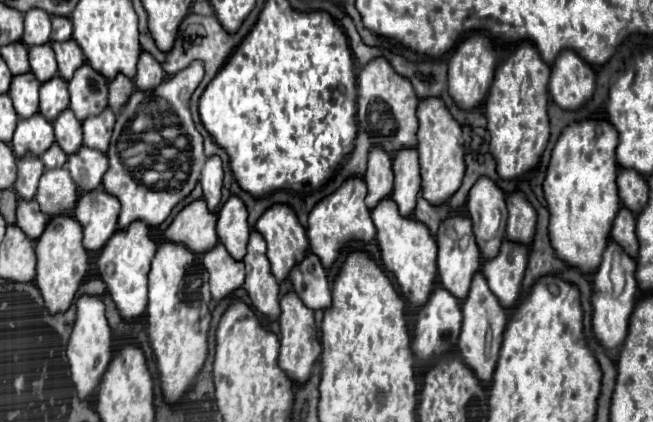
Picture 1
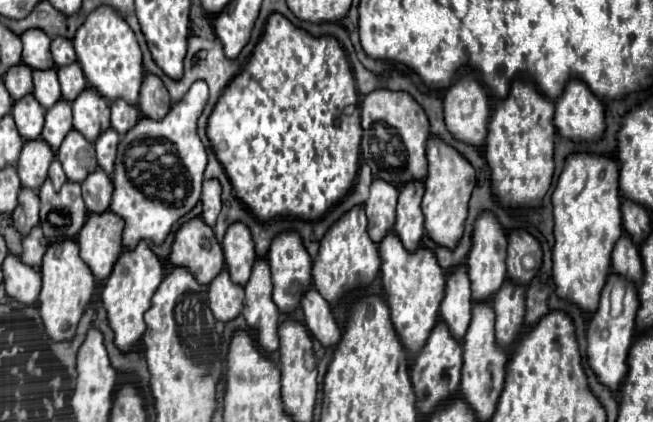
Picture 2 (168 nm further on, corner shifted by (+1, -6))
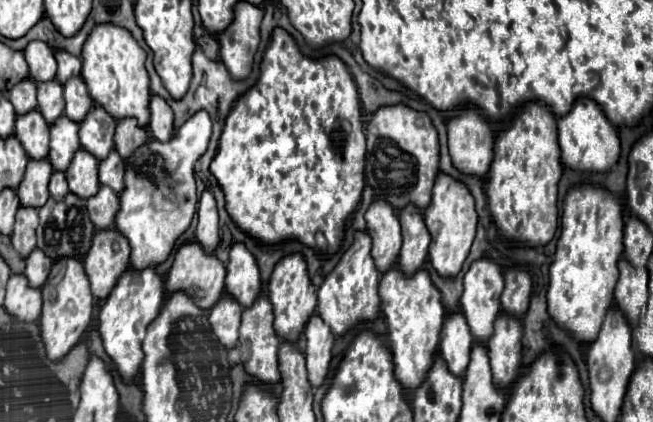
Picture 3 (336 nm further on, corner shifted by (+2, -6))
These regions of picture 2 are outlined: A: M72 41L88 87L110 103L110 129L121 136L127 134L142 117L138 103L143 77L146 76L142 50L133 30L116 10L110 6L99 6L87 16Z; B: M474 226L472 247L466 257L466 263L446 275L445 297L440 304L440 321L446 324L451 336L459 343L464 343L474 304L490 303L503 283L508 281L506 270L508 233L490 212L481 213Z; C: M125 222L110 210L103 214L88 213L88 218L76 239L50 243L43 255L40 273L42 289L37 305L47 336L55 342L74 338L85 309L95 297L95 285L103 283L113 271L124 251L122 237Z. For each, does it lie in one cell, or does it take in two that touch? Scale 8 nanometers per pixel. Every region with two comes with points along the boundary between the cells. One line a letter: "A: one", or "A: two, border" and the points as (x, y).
A: two, border (110, 103), (116, 98), (121, 98), (137, 106)
B: two, border (465, 264), (466, 275), (470, 284), (470, 295), (474, 303)
C: two, border (76, 239), (80, 258), (98, 282)

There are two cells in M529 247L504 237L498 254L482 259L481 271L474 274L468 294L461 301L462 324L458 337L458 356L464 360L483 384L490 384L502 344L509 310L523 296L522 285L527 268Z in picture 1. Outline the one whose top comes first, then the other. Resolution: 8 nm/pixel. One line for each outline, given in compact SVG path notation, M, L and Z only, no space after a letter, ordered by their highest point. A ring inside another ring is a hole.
M504 237L498 254L482 259L481 274L504 308L511 310L523 296L522 285L529 247Z
M481 271L474 274L468 294L461 301L462 324L458 337L458 356L464 360L483 384L490 384L502 344L503 332L509 319L509 310L504 308L490 291Z

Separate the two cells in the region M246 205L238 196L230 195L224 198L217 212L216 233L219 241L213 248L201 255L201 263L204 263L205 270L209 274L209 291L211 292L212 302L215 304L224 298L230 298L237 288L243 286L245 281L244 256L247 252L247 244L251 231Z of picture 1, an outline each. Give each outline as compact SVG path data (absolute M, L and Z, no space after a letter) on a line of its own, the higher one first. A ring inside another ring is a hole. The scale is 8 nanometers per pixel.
M236 195L224 198L217 212L216 233L235 260L243 261L251 229L244 202Z
M218 241L213 248L203 253L201 263L209 274L209 291L212 302L215 304L224 298L230 298L237 288L243 286L245 281L245 264L235 260Z

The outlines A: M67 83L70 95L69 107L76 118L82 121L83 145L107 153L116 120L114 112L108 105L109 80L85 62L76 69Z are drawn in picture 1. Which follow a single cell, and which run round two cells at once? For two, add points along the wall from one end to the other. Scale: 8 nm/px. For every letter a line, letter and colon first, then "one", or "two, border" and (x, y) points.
A: two, border (108, 107), (106, 106), (98, 114), (89, 115), (82, 121)

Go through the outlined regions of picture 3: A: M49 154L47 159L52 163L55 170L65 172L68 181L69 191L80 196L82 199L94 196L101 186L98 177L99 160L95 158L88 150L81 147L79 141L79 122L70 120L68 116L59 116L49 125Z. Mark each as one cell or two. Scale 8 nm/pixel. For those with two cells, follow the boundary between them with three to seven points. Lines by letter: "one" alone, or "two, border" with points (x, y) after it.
A: two, border (80, 148), (76, 149), (70, 156), (70, 161), (65, 171)

